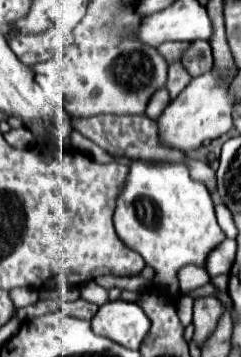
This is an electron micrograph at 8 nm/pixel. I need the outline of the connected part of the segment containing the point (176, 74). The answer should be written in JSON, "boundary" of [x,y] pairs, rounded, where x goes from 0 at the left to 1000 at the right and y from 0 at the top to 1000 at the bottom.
{"boundary":[[[751,176],[701,182],[701,221],[693,221],[693,238],[685,244],[693,244],[710,277],[726,277],[751,261],[751,249],[776,244],[784,227],[793,227],[793,210],[759,193]]]}

